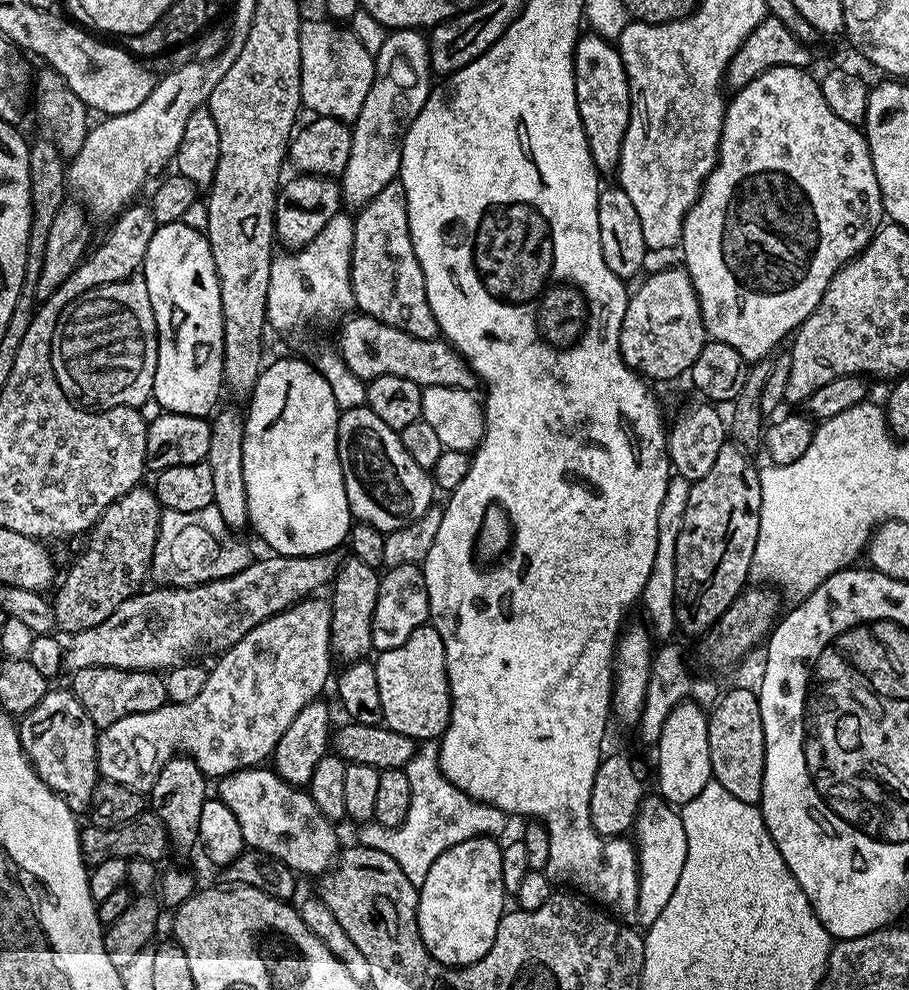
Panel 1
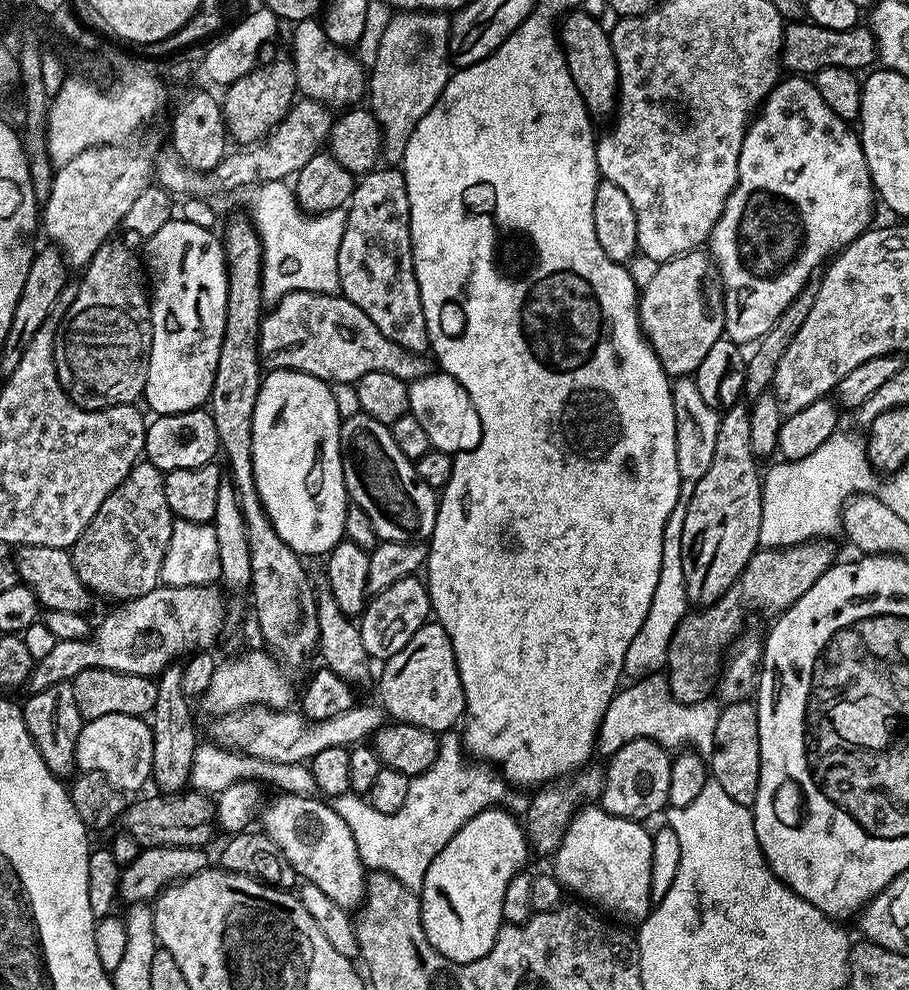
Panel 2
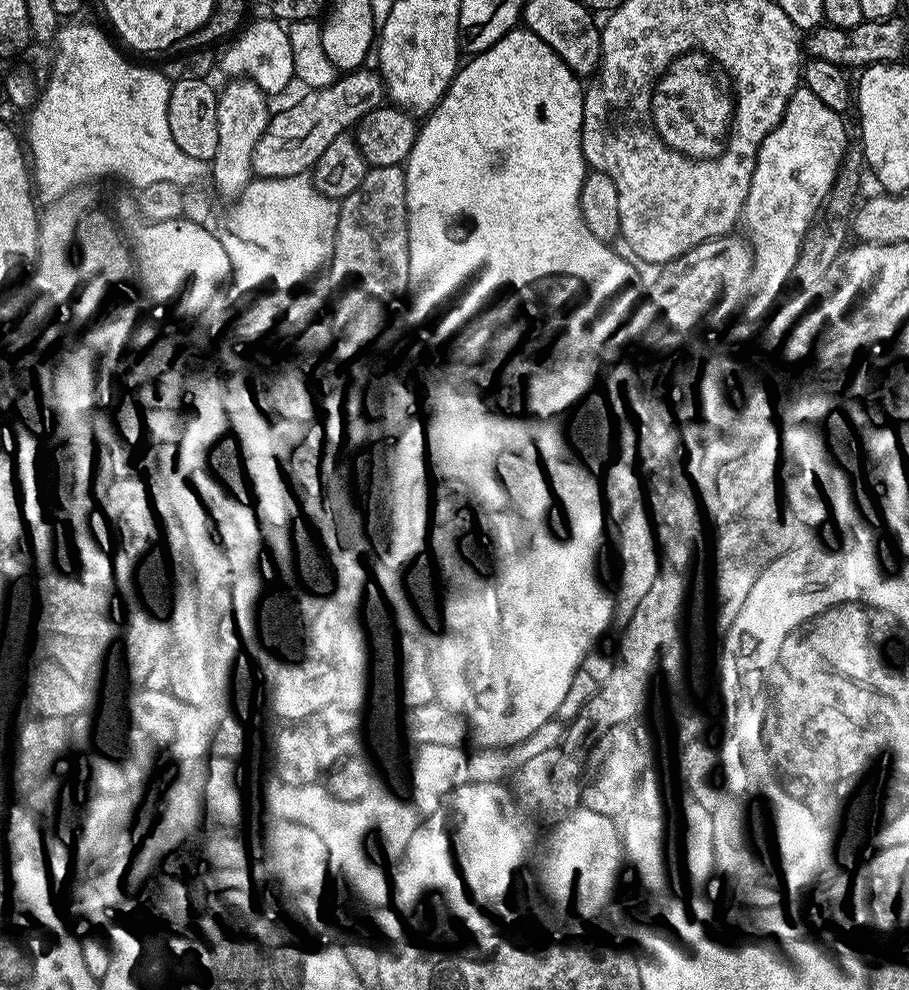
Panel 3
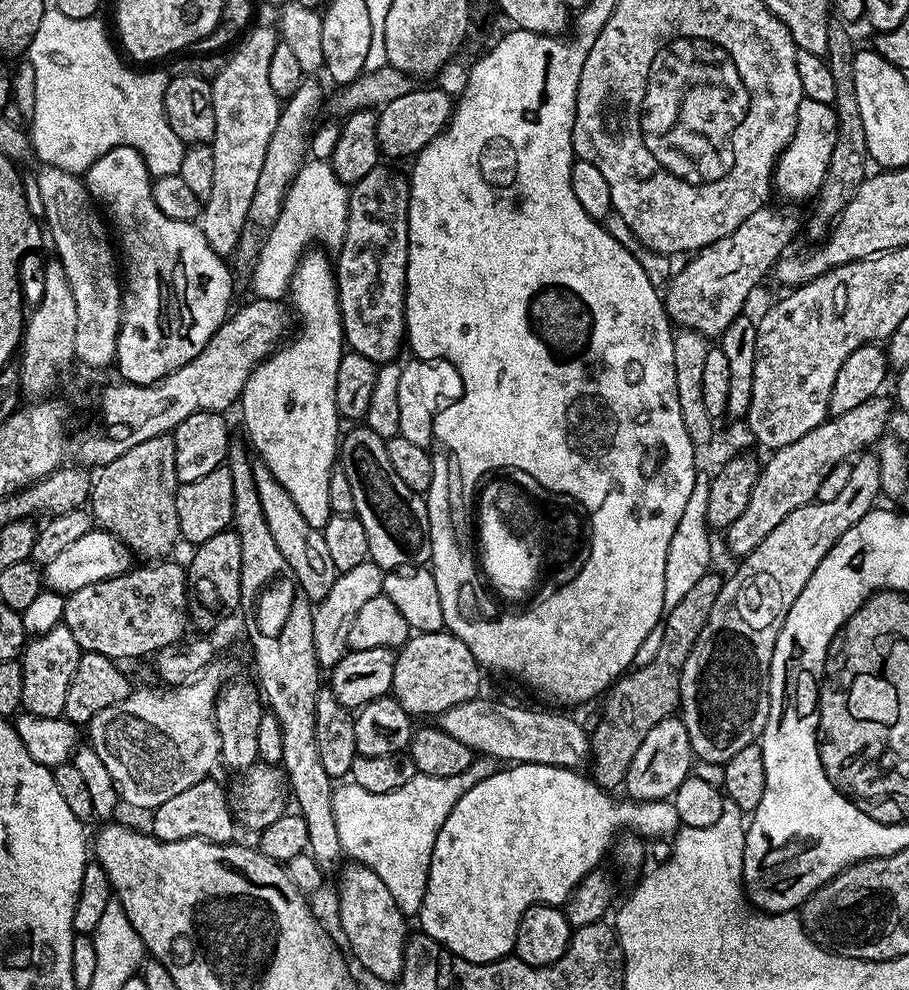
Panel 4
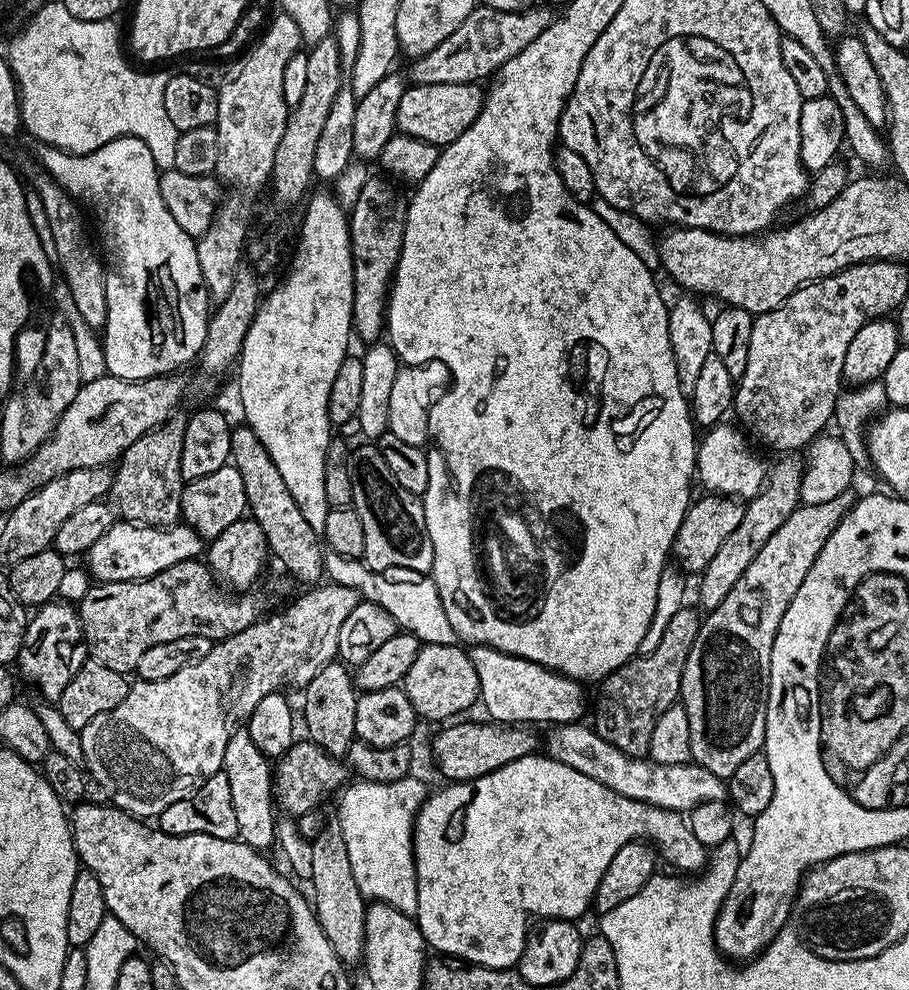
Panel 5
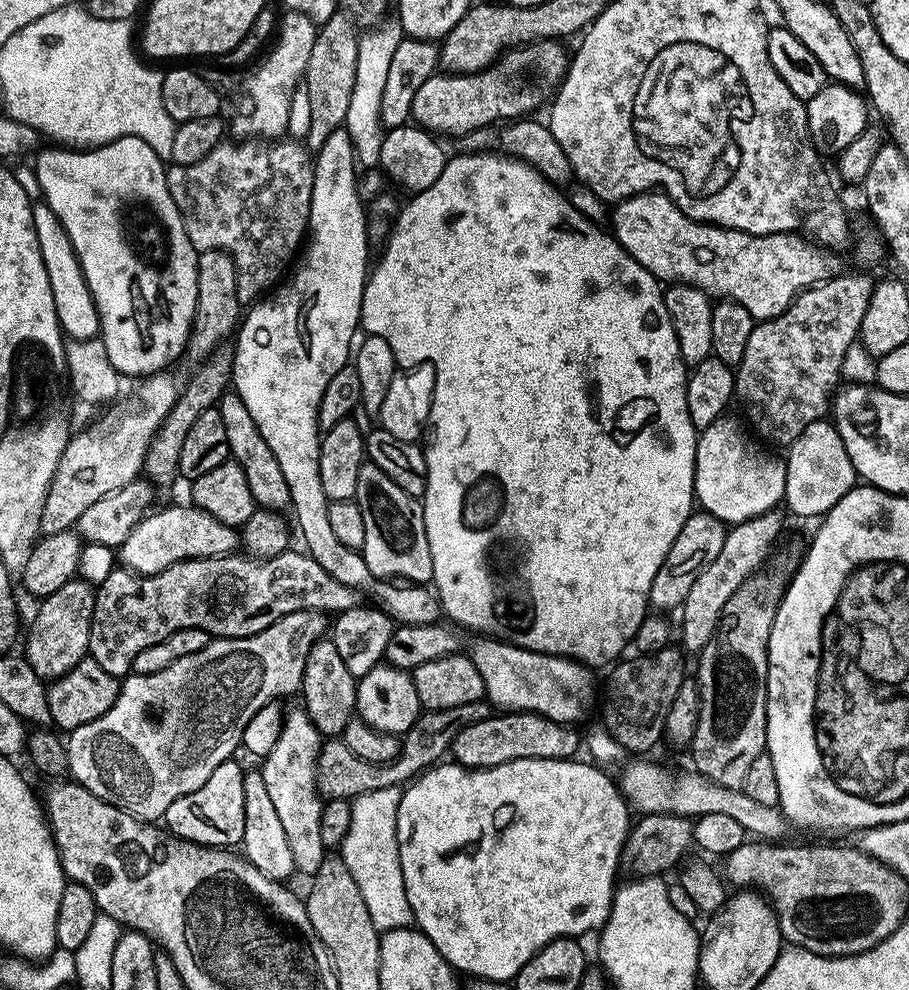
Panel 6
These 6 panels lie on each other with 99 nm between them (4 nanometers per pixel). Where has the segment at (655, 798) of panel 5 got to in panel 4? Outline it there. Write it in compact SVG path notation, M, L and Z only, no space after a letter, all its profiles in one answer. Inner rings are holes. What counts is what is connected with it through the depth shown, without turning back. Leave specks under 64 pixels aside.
M479 696L441 712L436 718L437 727L470 746L475 753L496 762L545 764L577 770L589 763L590 736L578 721L560 712L547 712L544 708L519 708L516 704L499 704L485 698Z

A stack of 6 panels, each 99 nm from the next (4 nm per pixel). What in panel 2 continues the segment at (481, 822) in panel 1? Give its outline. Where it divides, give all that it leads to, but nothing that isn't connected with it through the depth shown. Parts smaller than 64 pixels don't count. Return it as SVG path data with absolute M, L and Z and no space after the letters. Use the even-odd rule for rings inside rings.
M448 729L437 737L434 762L410 782L405 805L394 814L379 813L352 792L335 796L330 803L350 827L365 869L388 872L415 892L422 889L430 862L470 818L492 807L503 808L517 818L528 813L529 793L509 784L489 765L468 761L457 729Z

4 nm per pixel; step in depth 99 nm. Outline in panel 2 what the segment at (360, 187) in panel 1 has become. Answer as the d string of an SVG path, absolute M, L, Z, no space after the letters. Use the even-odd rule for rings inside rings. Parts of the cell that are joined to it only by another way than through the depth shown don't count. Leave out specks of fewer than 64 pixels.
M400 10L386 26L386 34L382 34L382 46L378 49L378 58L370 69L370 79L366 84L367 99L372 99L370 110L380 123L382 141L382 160L385 165L396 166L404 159L406 142L410 142L410 134L414 134L414 126L422 122L422 118L438 102L442 90L450 75L450 57L448 55L448 29L450 20L442 12L426 12L423 10Z

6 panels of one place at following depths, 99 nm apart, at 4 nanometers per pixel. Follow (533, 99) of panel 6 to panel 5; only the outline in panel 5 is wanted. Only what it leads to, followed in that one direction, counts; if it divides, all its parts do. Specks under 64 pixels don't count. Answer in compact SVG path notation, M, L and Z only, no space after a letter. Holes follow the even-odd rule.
M479 83L462 85L418 85L412 84L405 87L402 94L402 102L398 102L398 114L396 115L396 132L408 135L410 138L421 139L422 142L443 146L454 142L458 134L462 134L478 118L478 114L484 108L486 92Z

